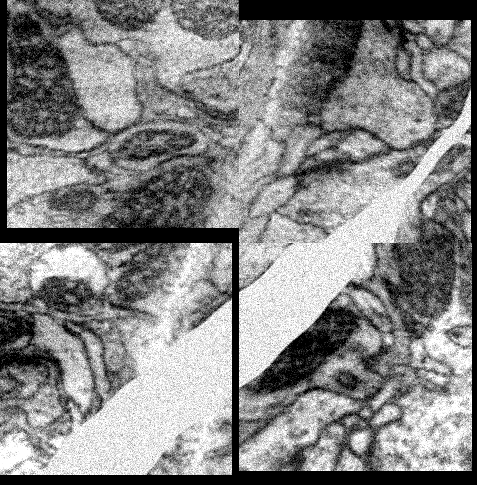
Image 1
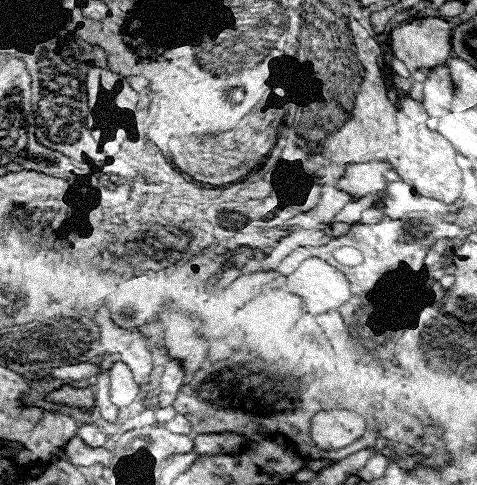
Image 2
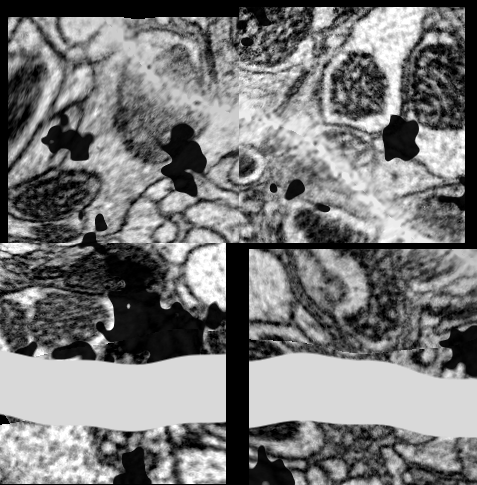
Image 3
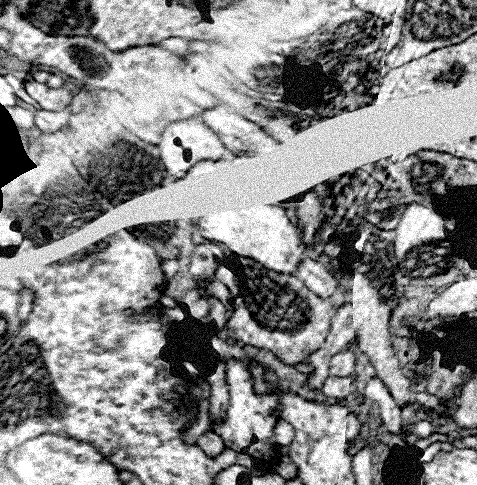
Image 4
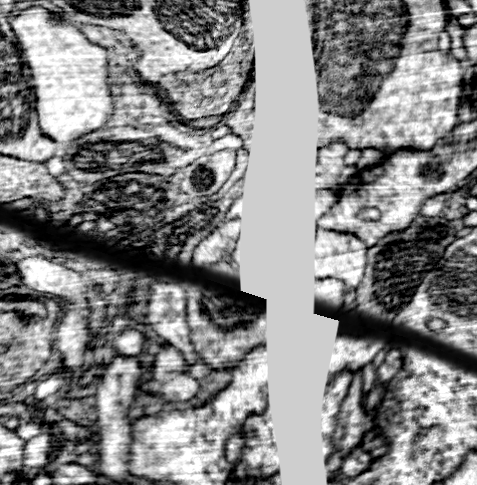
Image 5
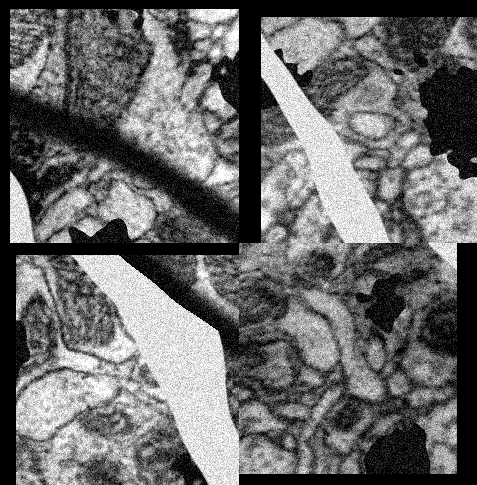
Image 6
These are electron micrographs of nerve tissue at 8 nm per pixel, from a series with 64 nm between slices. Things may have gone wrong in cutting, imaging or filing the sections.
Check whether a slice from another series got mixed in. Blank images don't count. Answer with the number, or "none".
none

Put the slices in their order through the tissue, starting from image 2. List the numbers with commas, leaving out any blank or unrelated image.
2, 6, 1, 5, 4, 3

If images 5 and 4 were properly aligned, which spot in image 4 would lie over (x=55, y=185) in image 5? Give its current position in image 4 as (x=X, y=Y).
(x=385, y=91)

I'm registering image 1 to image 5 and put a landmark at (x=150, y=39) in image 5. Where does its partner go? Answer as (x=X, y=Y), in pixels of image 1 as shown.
(x=168, y=39)

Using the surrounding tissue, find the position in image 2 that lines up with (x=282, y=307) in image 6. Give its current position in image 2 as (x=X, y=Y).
(x=91, y=346)

